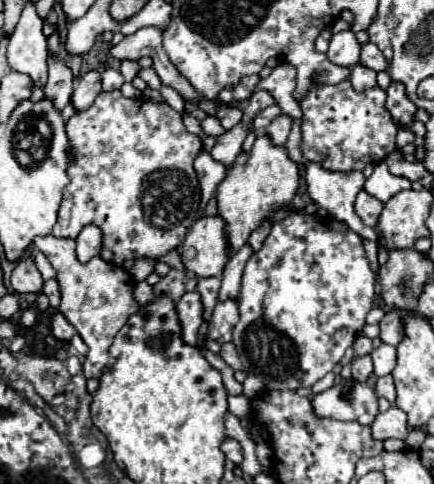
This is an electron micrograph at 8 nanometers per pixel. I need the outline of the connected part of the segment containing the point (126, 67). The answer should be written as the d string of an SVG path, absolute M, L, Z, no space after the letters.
M123 60L119 72L123 74L125 82L131 82L131 80L137 76L137 72L139 72L139 64L137 64L137 62L131 62L131 60Z

